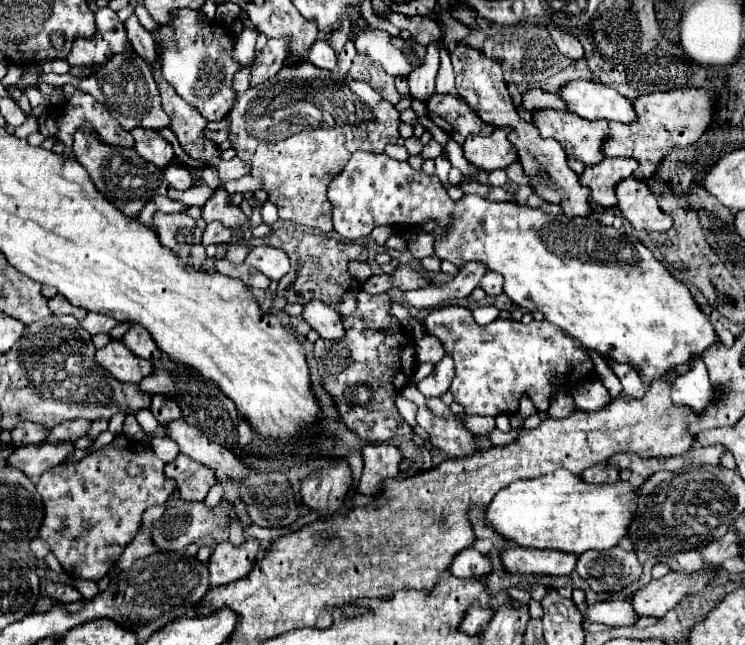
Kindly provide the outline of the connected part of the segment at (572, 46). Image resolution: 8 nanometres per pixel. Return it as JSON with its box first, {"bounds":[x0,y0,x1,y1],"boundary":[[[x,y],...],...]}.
{"bounds":[548,25,582,61],"boundary":[[[548,25],[548,31],[550,31],[554,43],[558,45],[558,49],[562,51],[562,55],[566,55],[566,57],[570,57],[574,61],[582,59],[582,45],[580,45],[580,41],[574,35],[564,33],[564,31],[560,31],[554,25]]]}

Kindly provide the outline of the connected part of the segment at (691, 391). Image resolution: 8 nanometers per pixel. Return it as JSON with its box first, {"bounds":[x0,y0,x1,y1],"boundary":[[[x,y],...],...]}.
{"bounds":[672,359,718,413],"boundary":[[[700,359],[694,361],[692,373],[672,379],[672,401],[676,405],[690,407],[694,413],[704,411],[706,405],[710,405],[710,401],[716,395],[718,393],[710,385],[710,377],[708,377],[706,367]]]}

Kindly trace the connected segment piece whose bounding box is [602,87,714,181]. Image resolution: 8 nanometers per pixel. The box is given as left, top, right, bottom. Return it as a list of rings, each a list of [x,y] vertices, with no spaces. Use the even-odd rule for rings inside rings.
[[[692,87],[642,95],[632,105],[638,119],[628,124],[610,121],[610,133],[604,139],[602,153],[604,157],[634,157],[640,163],[634,177],[640,181],[646,181],[656,173],[658,163],[670,153],[670,149],[692,145],[706,131],[706,125],[710,125],[710,113],[714,109],[710,91]]]

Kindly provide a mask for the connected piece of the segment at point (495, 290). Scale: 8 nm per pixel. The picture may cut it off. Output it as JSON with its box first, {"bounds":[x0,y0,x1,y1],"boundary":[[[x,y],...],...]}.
{"bounds":[480,271,504,297],"boundary":[[[486,271],[486,275],[480,281],[480,287],[486,291],[488,297],[496,297],[502,293],[502,283],[504,283],[502,275],[498,275],[494,271]]]}

